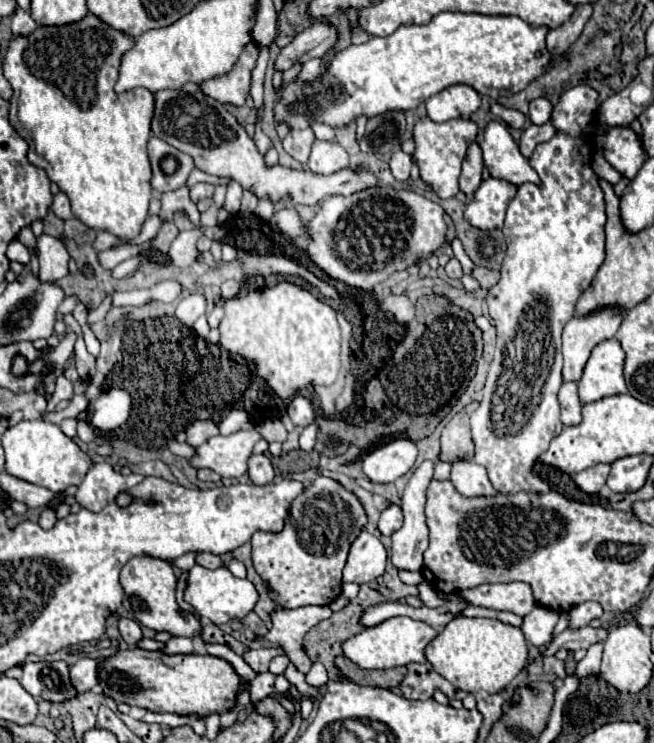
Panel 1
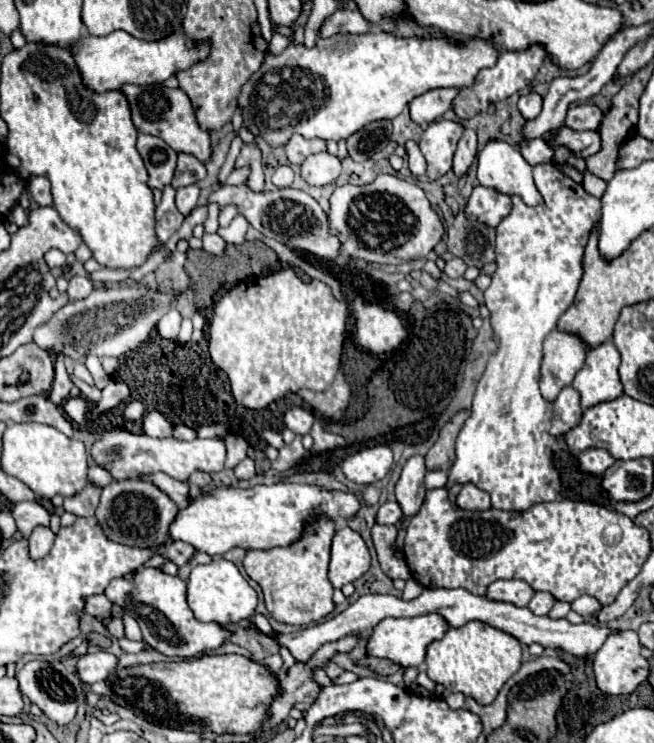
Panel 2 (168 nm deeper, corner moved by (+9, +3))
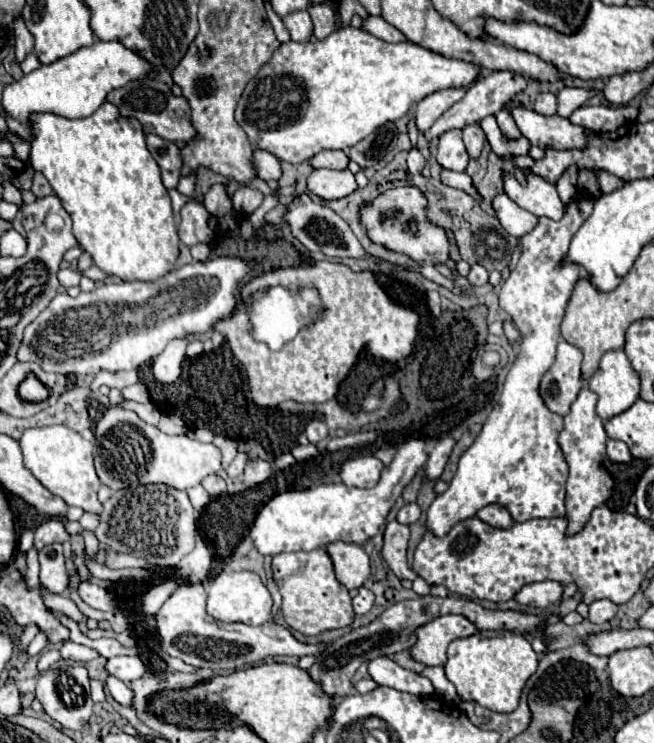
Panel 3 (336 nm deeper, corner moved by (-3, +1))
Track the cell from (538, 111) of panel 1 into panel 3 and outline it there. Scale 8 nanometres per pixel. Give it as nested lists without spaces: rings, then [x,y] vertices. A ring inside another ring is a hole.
[[[540,93],[534,109],[542,115],[556,115],[556,95],[554,93]]]

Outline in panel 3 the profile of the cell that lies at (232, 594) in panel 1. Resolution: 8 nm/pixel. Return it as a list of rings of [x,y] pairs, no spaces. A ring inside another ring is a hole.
[[[234,571],[234,573],[220,573],[208,589],[208,613],[214,619],[226,623],[246,623],[246,625],[262,625],[272,621],[272,597],[256,573],[250,571]]]

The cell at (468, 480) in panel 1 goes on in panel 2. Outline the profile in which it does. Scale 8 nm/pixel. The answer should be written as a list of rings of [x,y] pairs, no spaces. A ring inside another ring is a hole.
[[[474,483],[462,485],[462,489],[456,495],[456,505],[460,509],[488,509],[490,507],[490,495],[478,489]]]

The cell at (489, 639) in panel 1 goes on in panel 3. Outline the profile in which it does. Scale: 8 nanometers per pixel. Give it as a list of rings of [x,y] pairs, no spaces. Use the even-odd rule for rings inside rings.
[[[480,631],[468,639],[456,639],[448,647],[446,677],[464,701],[476,701],[496,713],[512,713],[528,677],[538,667],[538,655],[528,639],[510,631]]]

